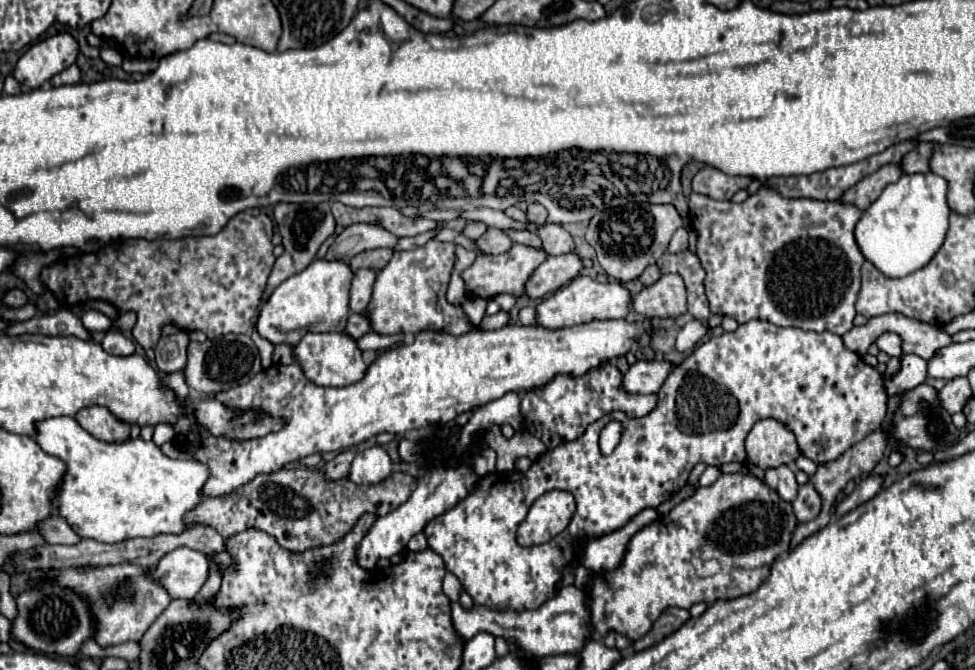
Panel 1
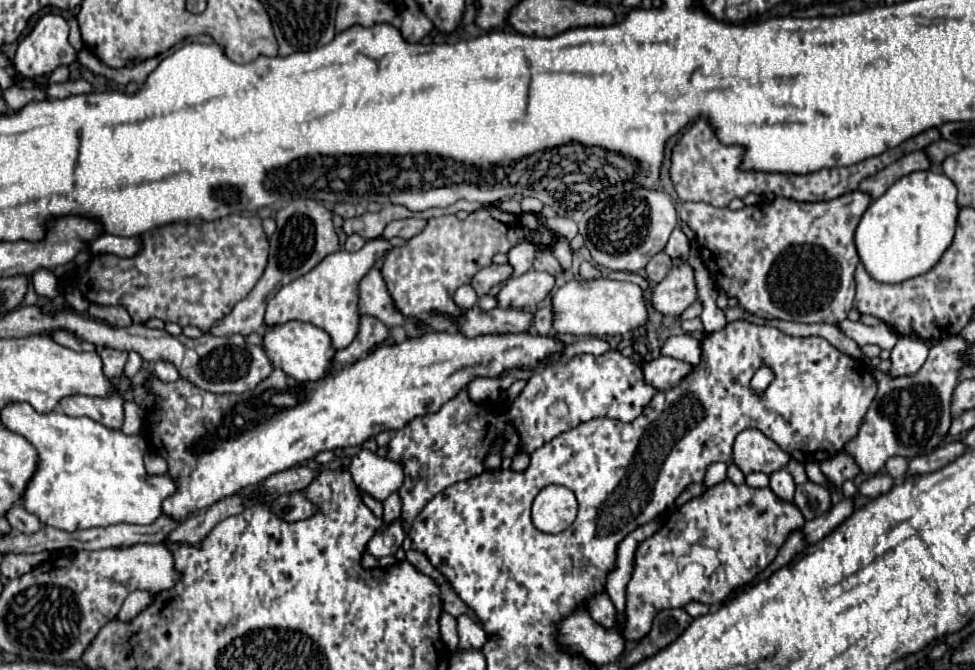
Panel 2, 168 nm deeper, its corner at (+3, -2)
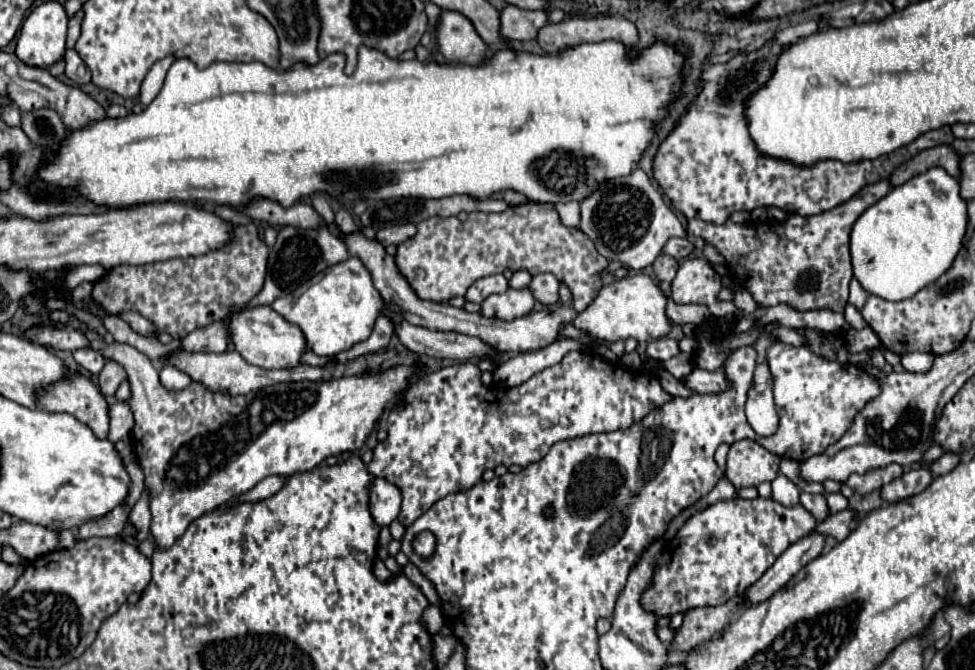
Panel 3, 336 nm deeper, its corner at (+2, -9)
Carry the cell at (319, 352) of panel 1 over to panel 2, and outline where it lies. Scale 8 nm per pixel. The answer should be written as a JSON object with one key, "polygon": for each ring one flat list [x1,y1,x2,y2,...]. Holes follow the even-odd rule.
{"polygon":[[292,320,278,326,264,326,262,340,264,340,262,348,270,362,296,380,320,380,332,366,330,360,334,356,334,348,330,346,330,336,324,330,316,328,314,324]]}

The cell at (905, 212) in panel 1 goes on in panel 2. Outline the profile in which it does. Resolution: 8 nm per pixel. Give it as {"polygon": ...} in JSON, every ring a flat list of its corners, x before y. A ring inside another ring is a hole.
{"polygon":[[920,170,900,178,860,218,854,236,860,262,882,284,900,284,926,274,952,244,958,210,956,186,946,174]]}

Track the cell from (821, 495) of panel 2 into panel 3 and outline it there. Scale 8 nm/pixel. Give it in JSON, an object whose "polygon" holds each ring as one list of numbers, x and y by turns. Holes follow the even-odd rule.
{"polygon":[[801,493,801,505,817,519,817,523,823,523,829,517,829,505,827,505,825,495]]}

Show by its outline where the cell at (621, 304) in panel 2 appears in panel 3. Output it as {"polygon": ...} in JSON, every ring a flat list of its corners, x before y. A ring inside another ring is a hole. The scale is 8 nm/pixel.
{"polygon":[[643,273,601,287,587,309,577,313,573,325,601,343,615,343,619,339,627,341,629,337,649,343,667,335,671,329,671,323,665,317,665,297,653,283,653,279]]}

